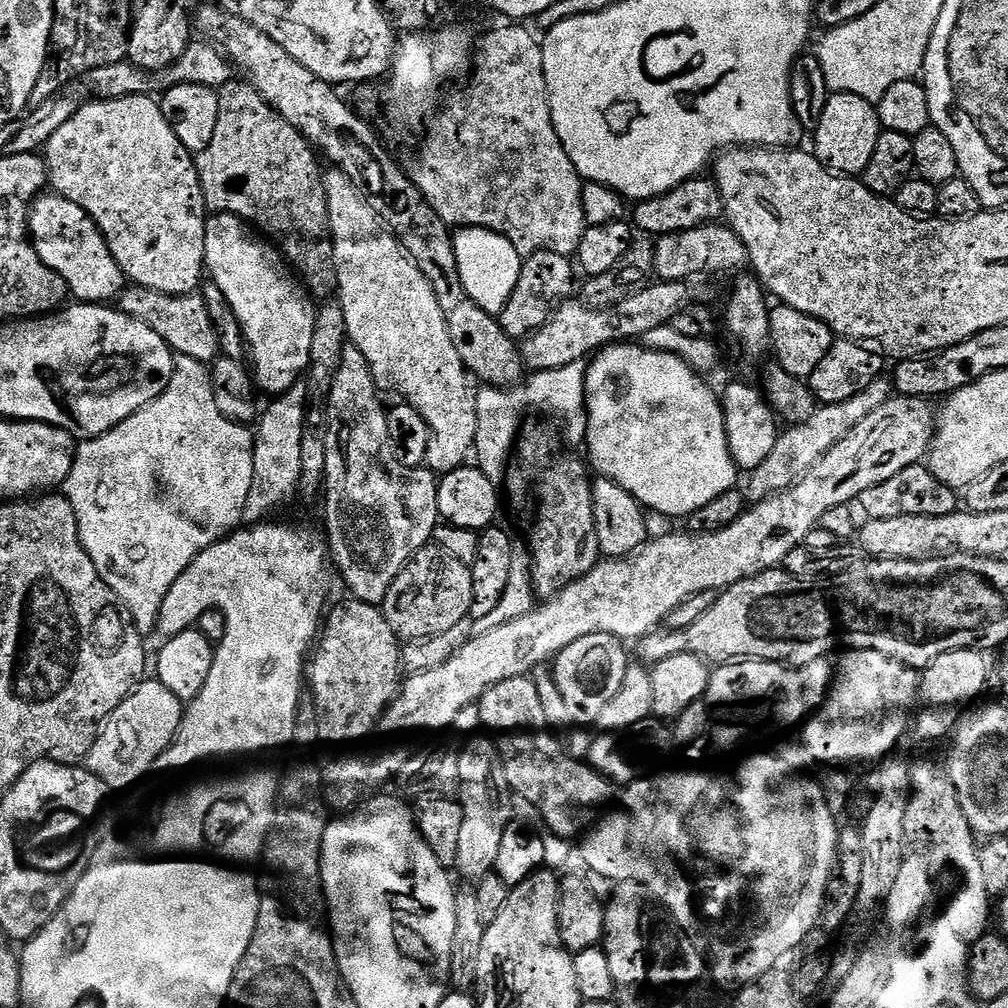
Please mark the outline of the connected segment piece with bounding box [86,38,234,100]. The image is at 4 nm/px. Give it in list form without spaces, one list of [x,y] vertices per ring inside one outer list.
[[[203,38],[193,39],[191,44],[182,50],[182,58],[162,70],[146,71],[145,68],[134,66],[131,62],[121,62],[110,66],[98,66],[86,77],[88,88],[93,97],[101,100],[117,100],[127,96],[150,96],[168,92],[174,86],[189,84],[190,86],[206,86],[219,89],[234,79],[234,65],[214,44]]]

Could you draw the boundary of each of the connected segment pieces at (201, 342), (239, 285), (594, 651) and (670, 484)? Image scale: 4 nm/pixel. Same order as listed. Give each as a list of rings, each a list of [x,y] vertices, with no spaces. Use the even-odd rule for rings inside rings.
[[[132,284],[120,293],[118,307],[130,318],[150,326],[150,330],[165,340],[176,356],[194,358],[199,364],[208,366],[221,355],[220,336],[214,330],[214,322],[210,322],[210,310],[206,310],[203,295],[162,294],[158,290],[143,288],[140,284]]]
[[[217,212],[207,217],[204,262],[211,283],[216,284],[218,290],[226,294],[226,302],[234,306],[236,320],[244,332],[244,342],[250,353],[250,364],[254,369],[257,389],[261,393],[272,392],[270,394],[288,391],[297,382],[301,373],[307,369],[310,342],[314,338],[317,305],[308,289],[298,279],[297,273],[286,263],[283,255],[267,239],[257,235],[253,225],[229,212]]]
[[[594,632],[570,642],[570,646],[556,653],[556,685],[562,693],[562,699],[566,701],[566,707],[570,709],[573,725],[595,725],[606,702],[610,702],[610,698],[614,698],[614,694],[618,692],[618,686],[622,684],[630,663],[630,657],[624,648],[627,648],[625,641],[620,637],[606,632]]]
[[[640,342],[605,344],[599,352],[591,357],[585,374],[585,406],[588,408],[586,449],[588,448],[589,454],[592,455],[591,467],[595,471],[597,468],[600,471],[597,473],[603,479],[617,480],[645,509],[669,518],[677,518],[676,516],[687,518],[692,515],[694,510],[706,506],[706,502],[714,502],[714,498],[718,498],[718,494],[726,494],[726,490],[737,487],[736,475],[738,475],[738,469],[730,454],[728,435],[724,425],[724,406],[717,389],[715,392],[707,382],[708,380],[703,375],[696,372],[682,357],[678,357],[674,353],[656,351],[653,348],[645,347]]]

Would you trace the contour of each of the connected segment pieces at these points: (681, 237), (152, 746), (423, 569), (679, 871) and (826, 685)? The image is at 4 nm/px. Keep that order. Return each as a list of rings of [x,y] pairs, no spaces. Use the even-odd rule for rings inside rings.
[[[720,222],[704,224],[701,228],[675,232],[661,236],[655,241],[654,272],[662,280],[687,281],[689,278],[704,278],[707,272],[735,273],[741,265],[748,264],[748,251],[733,228]]]
[[[141,680],[136,689],[104,721],[96,735],[94,746],[90,746],[86,757],[88,771],[93,772],[109,790],[131,789],[139,785],[157,757],[175,738],[185,707],[185,701],[178,699],[172,691],[166,690],[160,680]]]
[[[425,546],[412,555],[398,578],[394,578],[382,611],[386,622],[390,622],[390,630],[394,630],[401,641],[429,640],[434,634],[442,634],[450,630],[450,626],[458,626],[458,622],[469,619],[468,611],[474,608],[473,594],[471,567],[458,562],[458,558],[450,558],[446,550]]]
[[[748,756],[737,768],[732,768],[729,772],[692,770],[696,772],[668,772],[665,776],[654,777],[653,780],[633,780],[623,789],[624,809],[621,812],[610,813],[608,817],[605,815],[583,837],[584,845],[578,848],[578,856],[584,859],[585,869],[594,871],[611,882],[631,882],[646,890],[653,901],[661,900],[665,908],[663,911],[671,917],[675,927],[681,933],[689,932],[701,944],[699,947],[706,957],[711,979],[713,976],[720,984],[749,984],[769,972],[771,968],[777,967],[787,952],[794,951],[796,947],[799,949],[803,945],[805,938],[819,925],[820,911],[824,905],[824,898],[828,895],[828,883],[836,866],[836,847],[840,833],[838,823],[836,824],[837,817],[830,810],[823,787],[817,781],[815,784],[808,774],[797,770],[789,761],[776,756]]]
[[[858,648],[843,654],[845,656],[821,654],[802,668],[804,702],[807,708],[806,719],[802,724],[802,742],[817,765],[848,766],[844,764],[856,764],[859,760],[879,762],[895,753],[892,751],[903,738],[904,731],[907,728],[909,731],[918,704],[921,673],[915,667],[876,652],[873,648]]]

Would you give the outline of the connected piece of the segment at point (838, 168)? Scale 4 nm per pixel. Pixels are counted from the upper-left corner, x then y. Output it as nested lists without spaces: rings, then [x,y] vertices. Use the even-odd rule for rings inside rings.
[[[833,92],[829,95],[826,110],[822,110],[822,118],[814,130],[814,155],[830,172],[859,177],[874,155],[874,146],[878,146],[881,131],[877,105],[871,104],[866,98],[858,98],[858,94]]]

